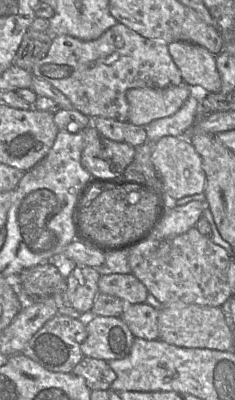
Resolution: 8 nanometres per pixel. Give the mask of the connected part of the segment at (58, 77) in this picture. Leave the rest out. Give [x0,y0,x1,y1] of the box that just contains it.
[31,22,184,122]

